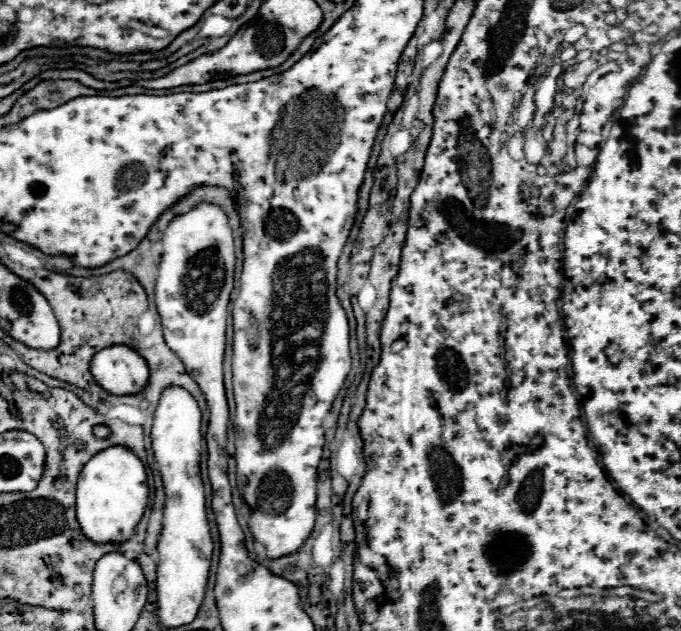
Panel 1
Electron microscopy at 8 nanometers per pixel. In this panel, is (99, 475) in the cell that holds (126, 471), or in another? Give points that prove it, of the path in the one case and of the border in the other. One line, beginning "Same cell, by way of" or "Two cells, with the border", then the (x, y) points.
Same cell, by way of (113, 472)

